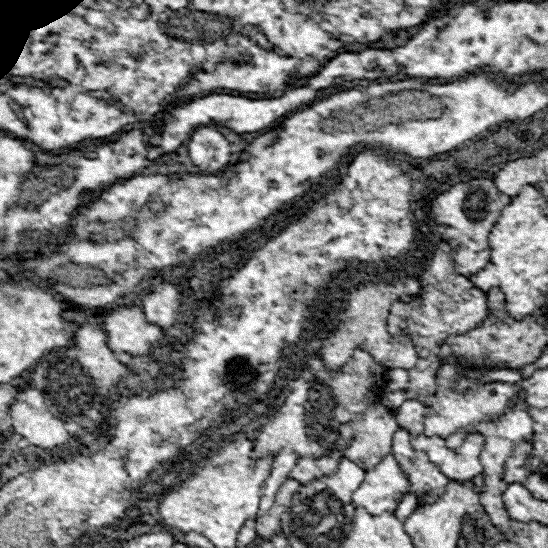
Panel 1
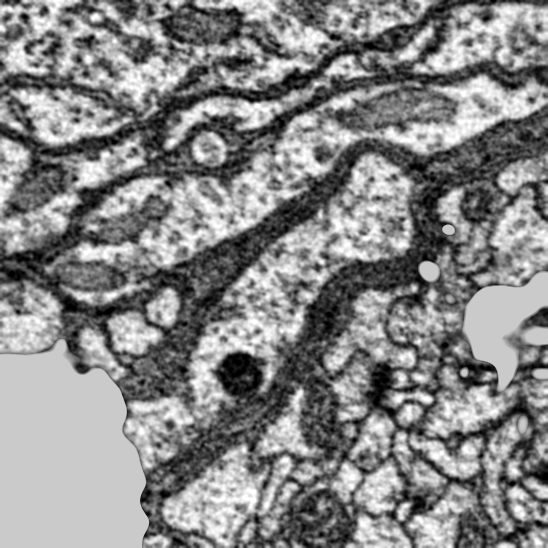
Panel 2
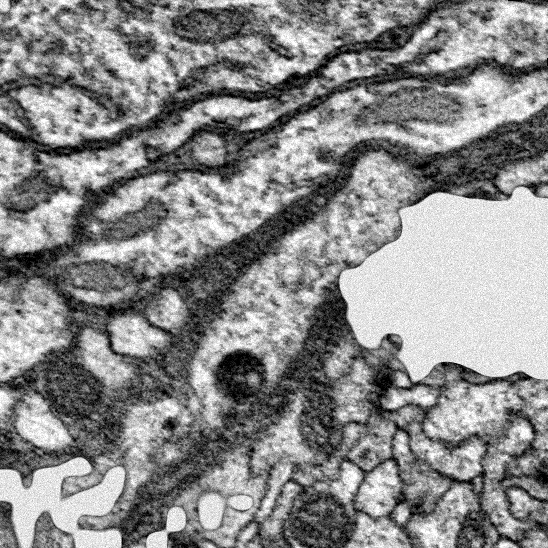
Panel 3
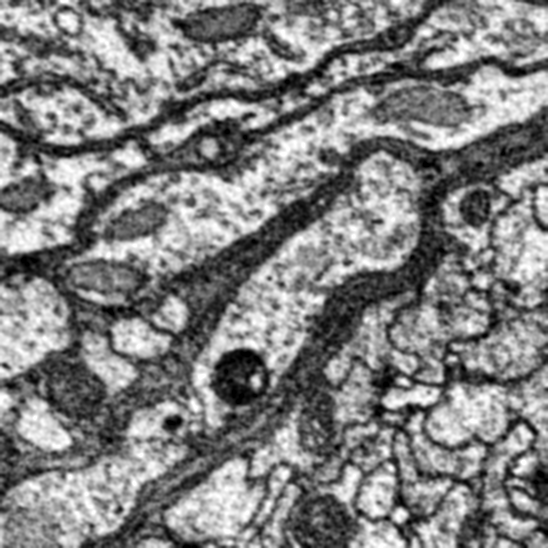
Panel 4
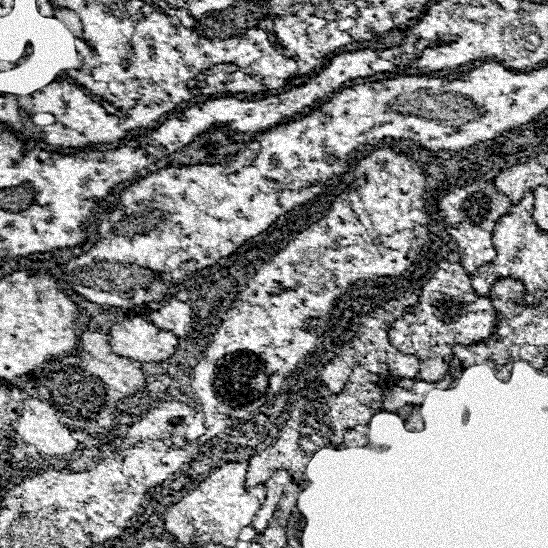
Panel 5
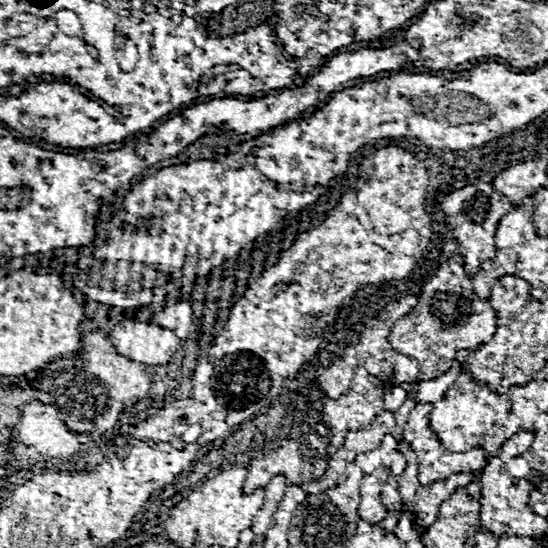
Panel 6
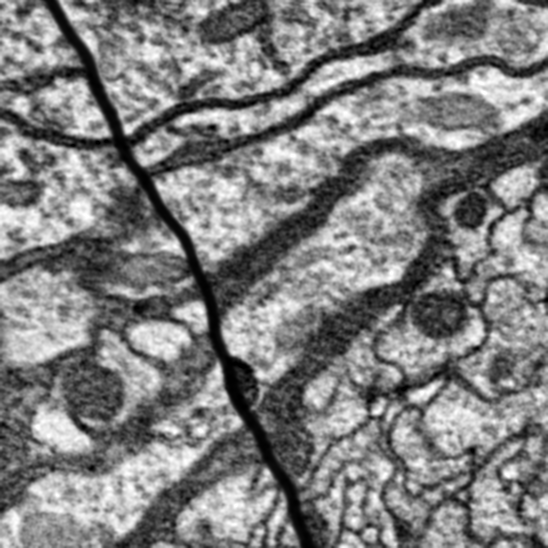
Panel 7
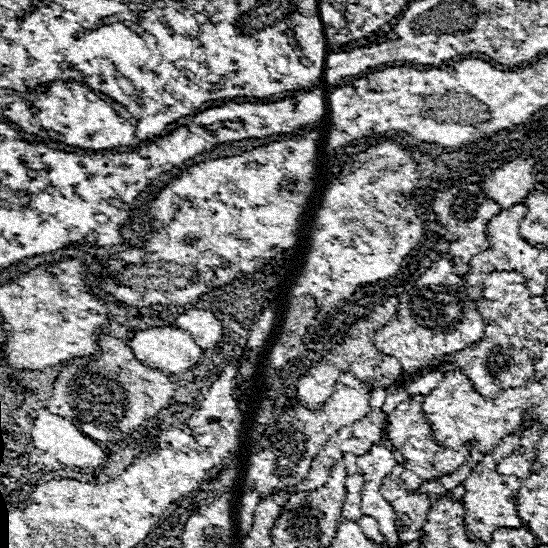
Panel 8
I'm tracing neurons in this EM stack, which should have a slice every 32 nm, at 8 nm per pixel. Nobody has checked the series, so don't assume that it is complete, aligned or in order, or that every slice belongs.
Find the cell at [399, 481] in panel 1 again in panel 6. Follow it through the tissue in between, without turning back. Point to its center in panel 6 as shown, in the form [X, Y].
[371, 506]

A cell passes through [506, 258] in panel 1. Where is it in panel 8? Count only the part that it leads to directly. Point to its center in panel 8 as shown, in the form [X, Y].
[510, 252]

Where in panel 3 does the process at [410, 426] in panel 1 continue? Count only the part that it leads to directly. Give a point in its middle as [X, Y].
[403, 417]

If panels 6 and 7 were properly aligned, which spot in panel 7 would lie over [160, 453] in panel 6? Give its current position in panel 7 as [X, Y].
[171, 448]

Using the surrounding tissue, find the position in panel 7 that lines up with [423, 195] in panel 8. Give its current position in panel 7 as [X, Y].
[433, 200]

